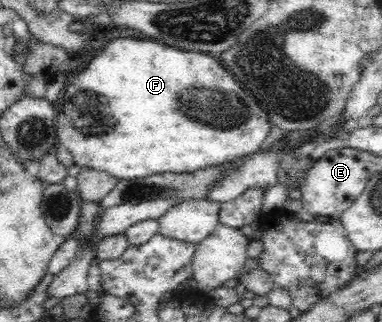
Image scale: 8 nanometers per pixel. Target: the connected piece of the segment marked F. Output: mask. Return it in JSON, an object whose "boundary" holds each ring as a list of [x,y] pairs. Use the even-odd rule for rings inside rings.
{"boundary":[[[136,38],[113,39],[113,41],[106,43],[101,53],[95,55],[75,77],[71,77],[71,81],[66,84],[54,106],[57,110],[55,125],[59,143],[71,152],[74,164],[79,168],[89,167],[105,171],[117,180],[136,179],[157,173],[195,173],[199,169],[227,165],[227,163],[236,162],[238,159],[243,159],[261,150],[267,143],[268,137],[273,135],[275,131],[270,117],[259,107],[259,103],[211,55],[205,55],[199,51],[175,49],[175,47],[163,45],[159,41],[151,41],[151,38],[143,40]]]}

